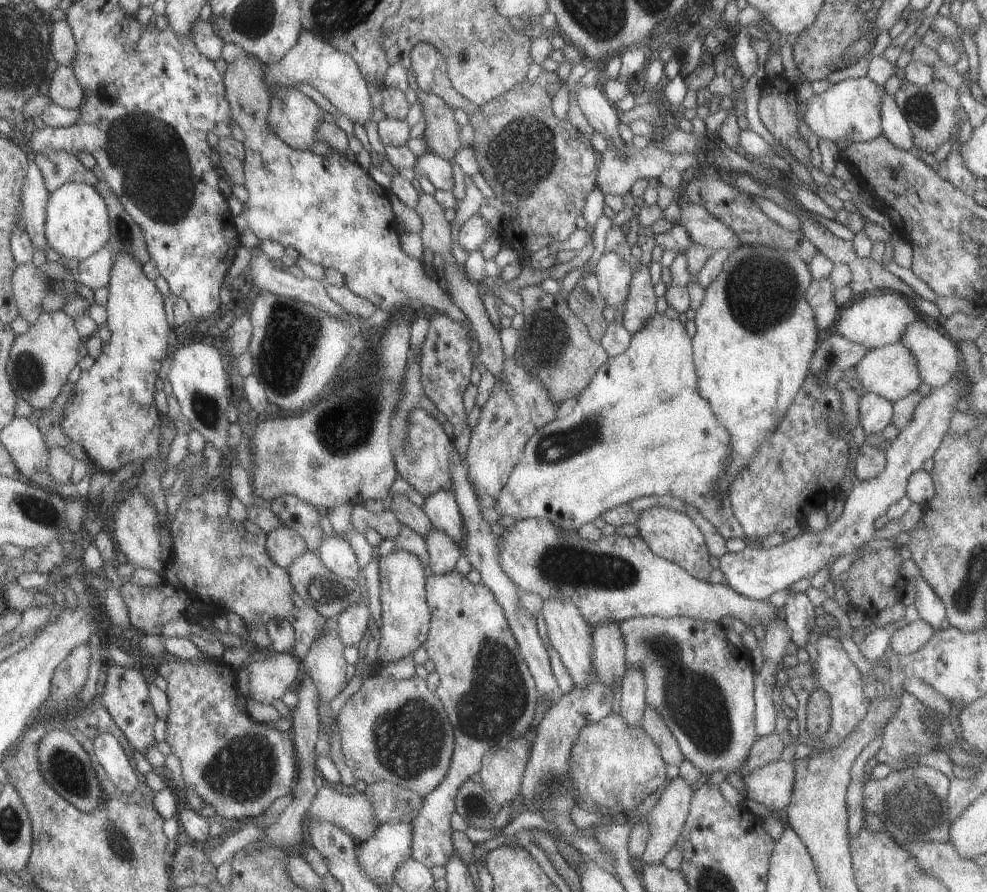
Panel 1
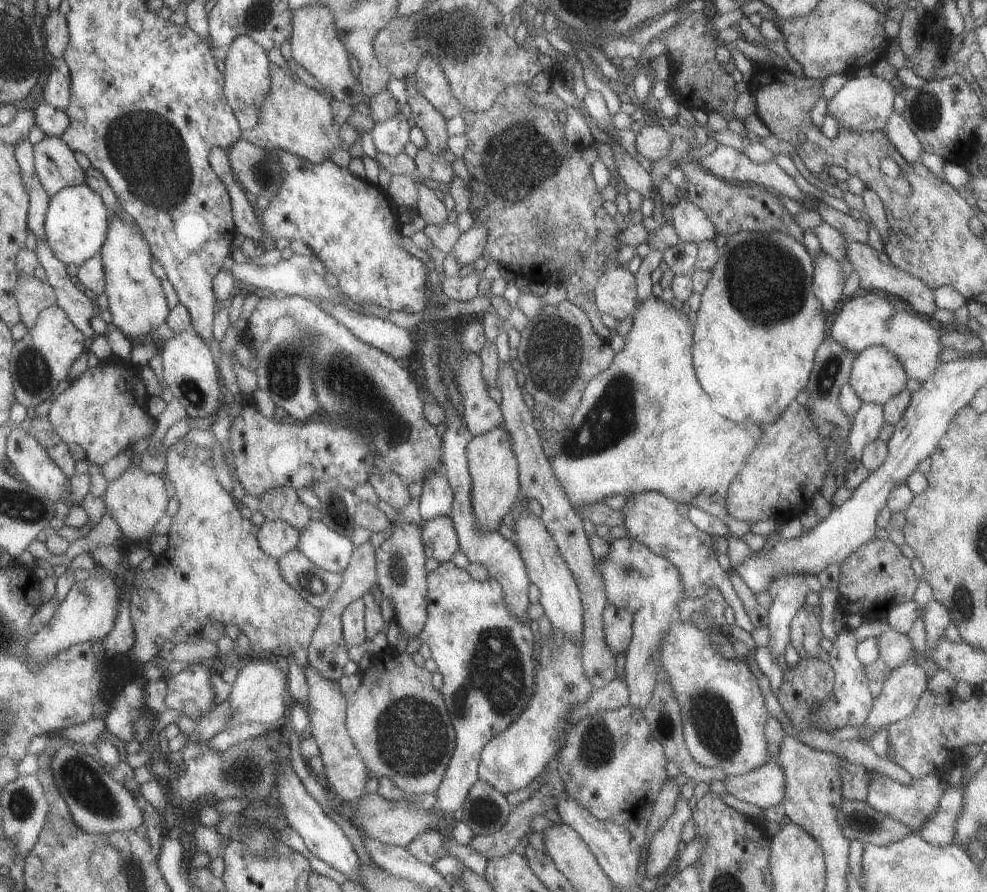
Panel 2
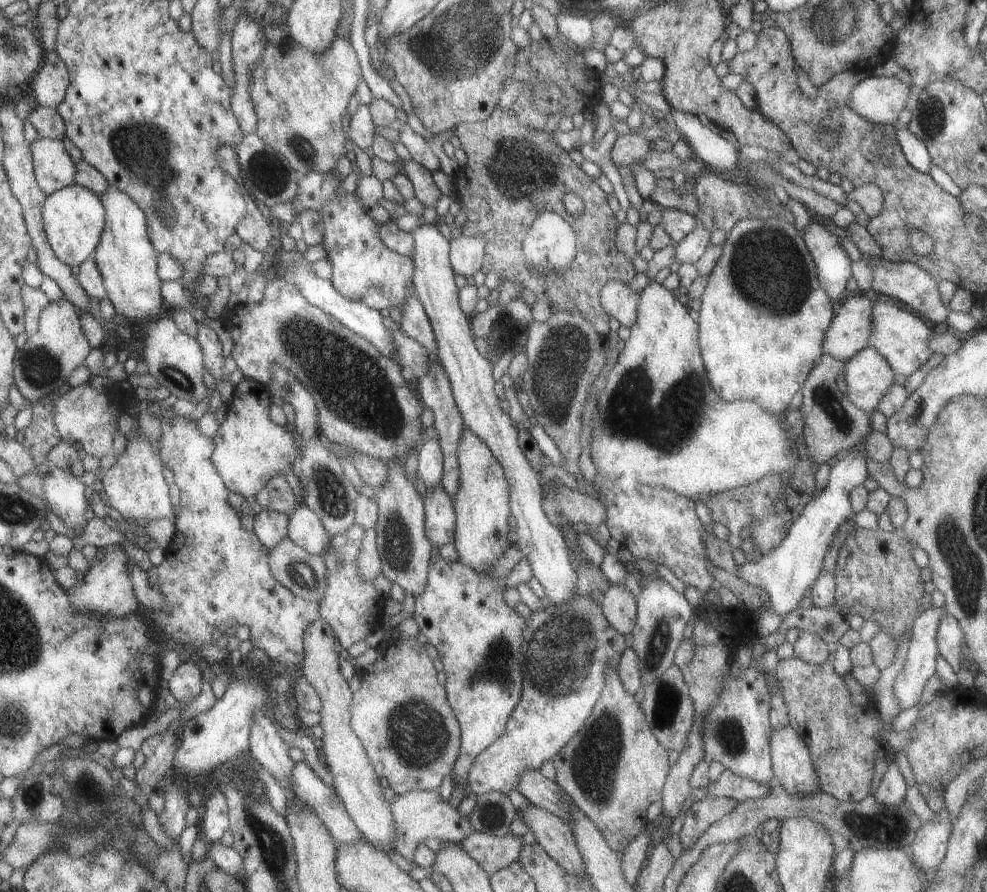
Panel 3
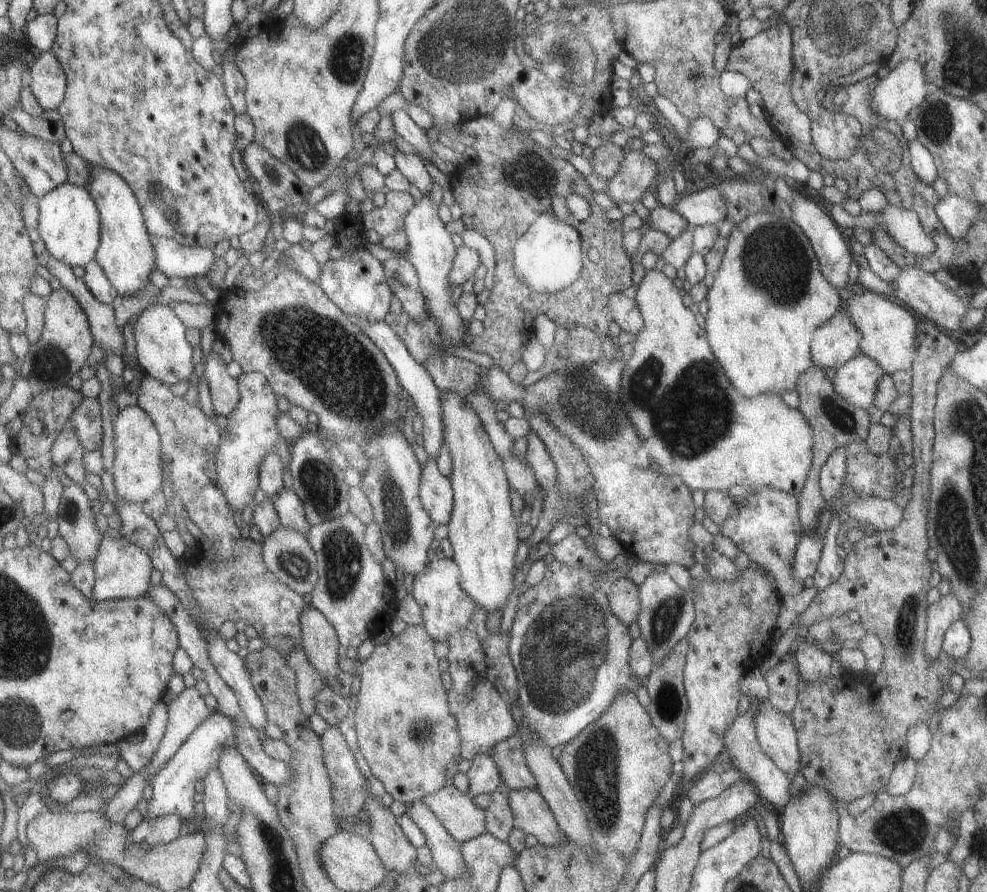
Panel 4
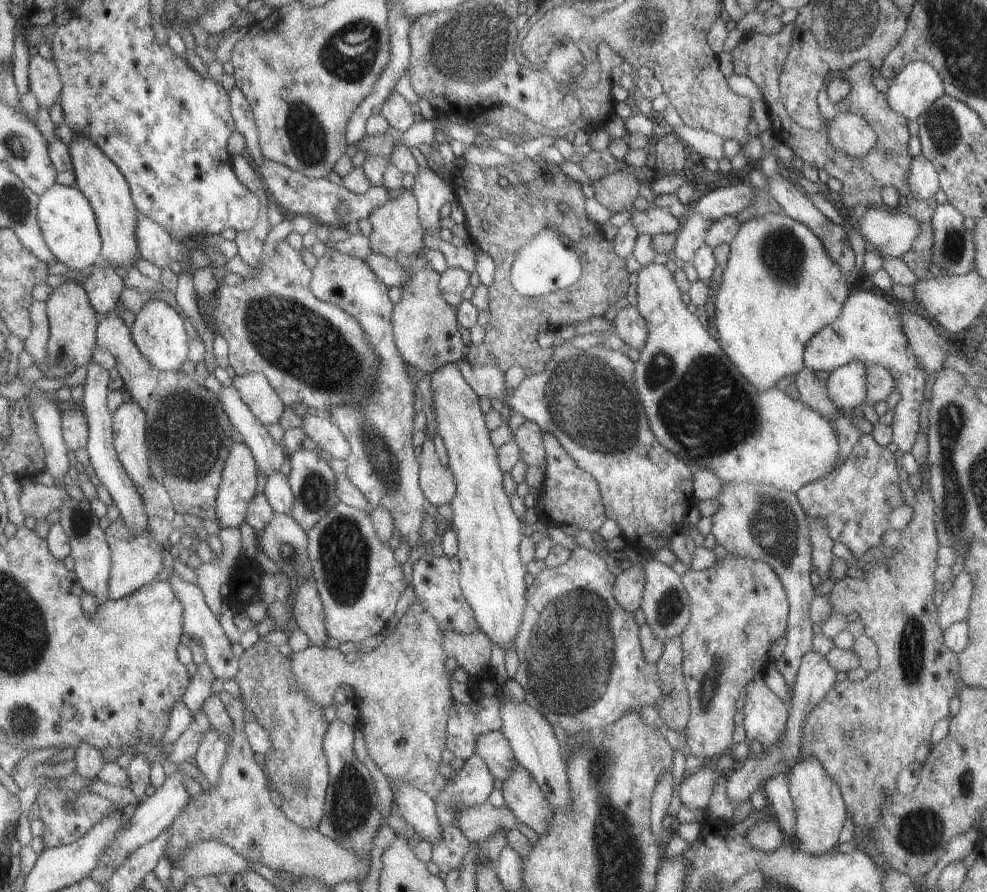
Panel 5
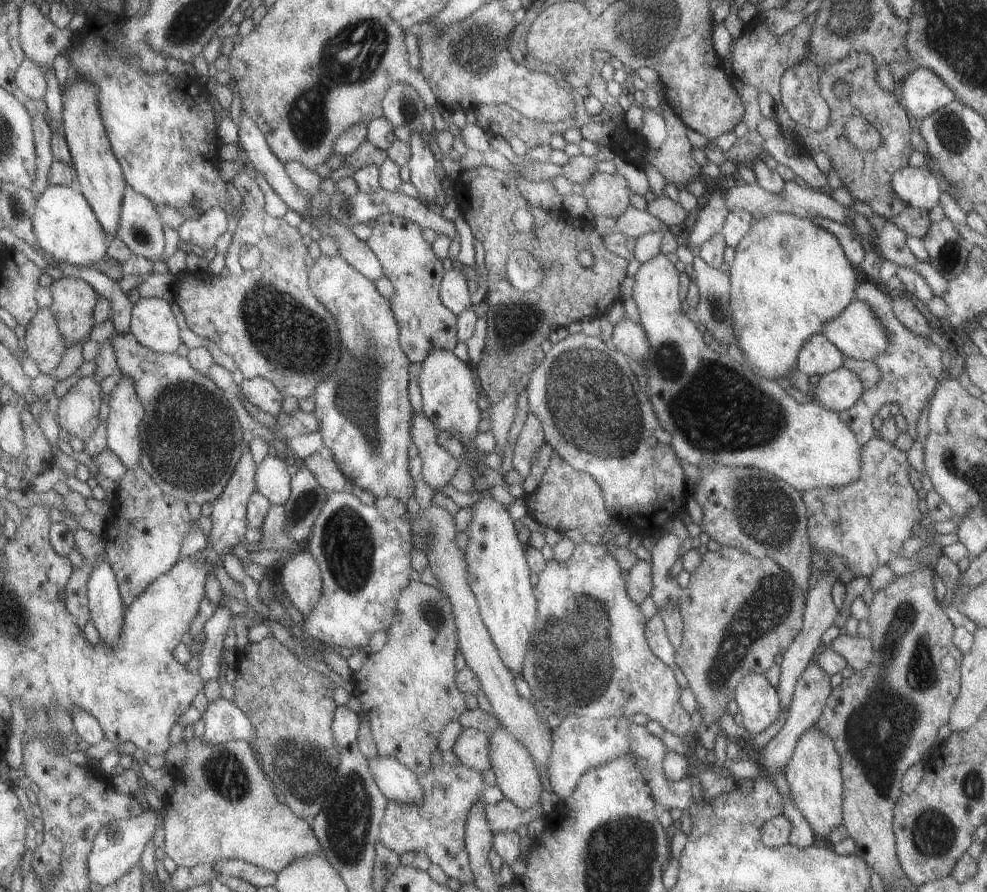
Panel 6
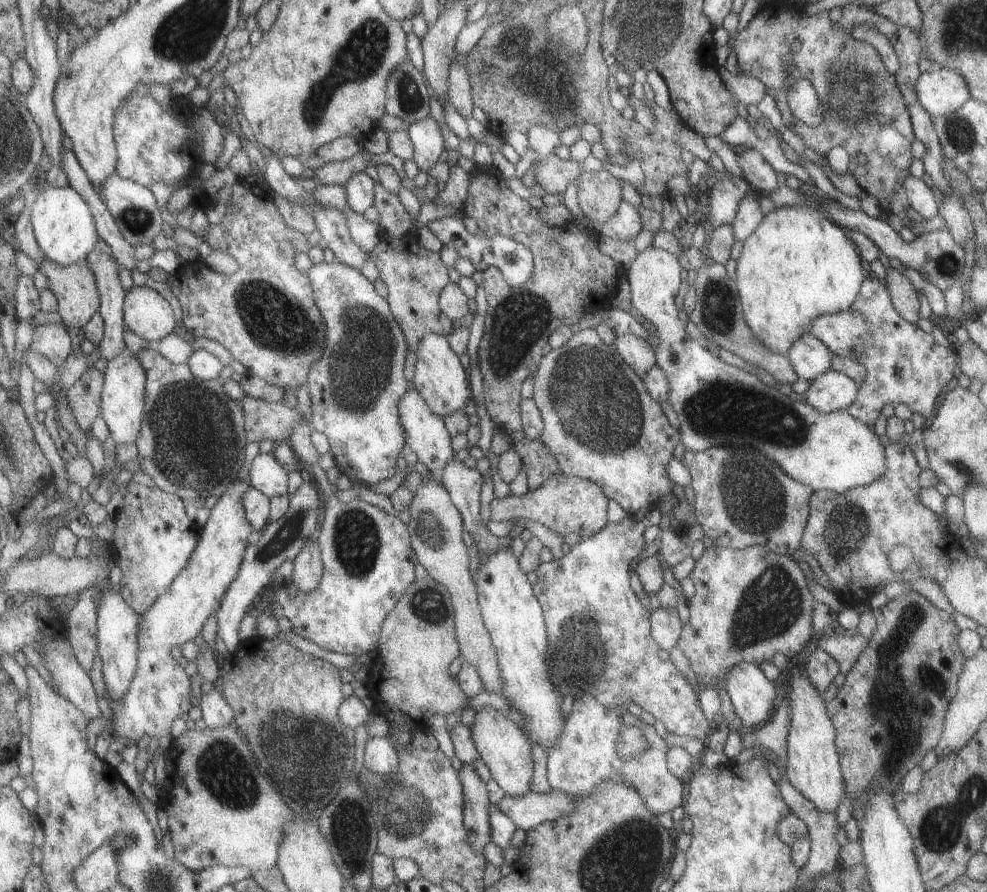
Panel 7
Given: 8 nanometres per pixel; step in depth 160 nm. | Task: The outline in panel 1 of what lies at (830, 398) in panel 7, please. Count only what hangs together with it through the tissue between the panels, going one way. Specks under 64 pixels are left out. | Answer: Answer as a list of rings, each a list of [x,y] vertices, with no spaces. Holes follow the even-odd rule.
[[[899,341],[868,350],[852,369],[865,393],[883,397],[889,402],[915,391],[917,385],[921,383],[912,353],[901,346]]]

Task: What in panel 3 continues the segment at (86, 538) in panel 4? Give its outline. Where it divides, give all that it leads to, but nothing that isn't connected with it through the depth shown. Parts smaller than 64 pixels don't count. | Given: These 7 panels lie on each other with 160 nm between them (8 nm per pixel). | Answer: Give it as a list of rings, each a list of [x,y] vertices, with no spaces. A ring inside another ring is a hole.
[[[49,466],[43,480],[48,507],[65,520],[67,526],[87,527],[87,486],[80,478],[63,468]]]

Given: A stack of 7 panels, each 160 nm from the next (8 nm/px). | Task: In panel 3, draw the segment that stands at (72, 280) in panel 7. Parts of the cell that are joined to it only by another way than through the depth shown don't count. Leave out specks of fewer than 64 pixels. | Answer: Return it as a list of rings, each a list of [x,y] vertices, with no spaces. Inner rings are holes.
[[[66,298],[52,301],[41,314],[39,330],[28,336],[14,363],[16,386],[29,402],[37,403],[68,383],[71,374],[93,352],[85,336],[78,309]]]

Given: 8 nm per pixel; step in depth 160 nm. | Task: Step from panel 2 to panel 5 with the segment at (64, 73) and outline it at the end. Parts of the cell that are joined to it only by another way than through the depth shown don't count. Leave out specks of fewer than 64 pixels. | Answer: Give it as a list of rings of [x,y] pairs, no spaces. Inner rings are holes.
[[[34,52],[29,61],[28,75],[31,90],[41,108],[51,108],[55,102],[59,102],[64,83],[54,59]]]

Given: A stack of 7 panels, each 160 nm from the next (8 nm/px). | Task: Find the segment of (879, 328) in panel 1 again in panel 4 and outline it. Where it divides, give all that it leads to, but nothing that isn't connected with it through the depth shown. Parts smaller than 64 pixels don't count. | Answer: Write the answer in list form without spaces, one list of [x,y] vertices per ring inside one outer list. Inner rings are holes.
[[[841,307],[831,318],[818,326],[809,341],[810,361],[822,369],[838,369],[859,354],[859,333]]]

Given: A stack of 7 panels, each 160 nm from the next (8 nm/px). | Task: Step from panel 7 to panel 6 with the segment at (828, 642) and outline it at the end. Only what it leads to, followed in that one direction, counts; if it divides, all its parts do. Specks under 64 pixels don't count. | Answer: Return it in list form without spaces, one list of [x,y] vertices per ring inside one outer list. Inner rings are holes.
[[[840,631],[827,645],[838,654],[853,671],[865,668],[871,660],[873,650],[869,637],[850,636]]]

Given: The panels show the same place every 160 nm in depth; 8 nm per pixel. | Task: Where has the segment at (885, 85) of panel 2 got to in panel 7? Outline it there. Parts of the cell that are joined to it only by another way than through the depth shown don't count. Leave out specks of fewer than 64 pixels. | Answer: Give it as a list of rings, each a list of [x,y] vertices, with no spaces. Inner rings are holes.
[[[945,67],[921,70],[914,82],[914,93],[932,120],[952,113],[970,98],[965,79]]]

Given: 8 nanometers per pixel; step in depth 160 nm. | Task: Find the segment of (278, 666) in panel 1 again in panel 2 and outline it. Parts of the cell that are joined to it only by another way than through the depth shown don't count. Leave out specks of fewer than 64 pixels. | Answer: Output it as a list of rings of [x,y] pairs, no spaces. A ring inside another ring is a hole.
[[[251,656],[239,667],[239,673],[234,680],[232,691],[227,700],[230,704],[230,719],[223,725],[223,730],[237,728],[245,722],[257,722],[277,728],[286,718],[285,690],[288,689],[287,678],[283,670],[279,670],[274,659],[257,660]]]

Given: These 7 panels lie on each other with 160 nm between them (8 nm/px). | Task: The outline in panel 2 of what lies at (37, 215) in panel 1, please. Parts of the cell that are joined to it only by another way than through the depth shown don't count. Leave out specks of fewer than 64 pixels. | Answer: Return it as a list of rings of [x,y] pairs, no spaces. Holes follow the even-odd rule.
[[[46,240],[37,241],[35,252],[46,271],[46,278],[56,290],[58,305],[85,333],[88,341],[95,338],[98,334],[93,328],[92,320],[96,306],[93,306],[92,299],[83,290],[79,290],[77,283],[67,274],[67,265],[55,256]]]

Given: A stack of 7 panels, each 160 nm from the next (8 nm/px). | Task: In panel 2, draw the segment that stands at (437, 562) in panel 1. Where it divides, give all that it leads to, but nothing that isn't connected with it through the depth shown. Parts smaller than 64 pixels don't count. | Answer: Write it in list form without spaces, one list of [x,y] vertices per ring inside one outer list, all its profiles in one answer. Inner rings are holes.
[[[439,515],[423,523],[425,552],[439,563],[450,561],[460,550],[460,536],[451,515]]]

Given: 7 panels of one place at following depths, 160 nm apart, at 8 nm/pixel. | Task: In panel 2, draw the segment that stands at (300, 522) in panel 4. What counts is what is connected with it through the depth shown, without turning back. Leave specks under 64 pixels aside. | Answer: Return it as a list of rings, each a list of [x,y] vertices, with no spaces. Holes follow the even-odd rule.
[[[316,519],[300,531],[298,549],[317,566],[343,574],[356,546],[352,539]]]

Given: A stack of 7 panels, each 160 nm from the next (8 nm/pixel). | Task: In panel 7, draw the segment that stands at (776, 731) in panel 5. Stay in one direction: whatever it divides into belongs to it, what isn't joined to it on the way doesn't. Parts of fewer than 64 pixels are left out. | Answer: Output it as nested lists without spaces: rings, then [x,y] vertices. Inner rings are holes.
[[[734,664],[724,676],[724,689],[740,724],[751,728],[767,722],[779,692],[756,664]]]

